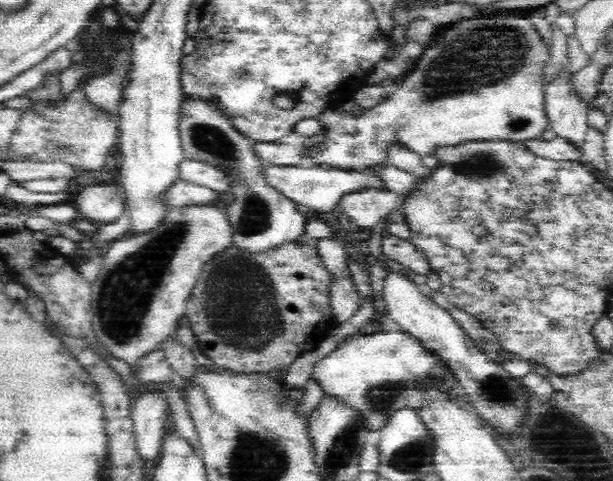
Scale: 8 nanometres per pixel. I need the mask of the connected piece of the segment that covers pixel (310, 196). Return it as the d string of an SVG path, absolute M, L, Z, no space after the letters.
M264 161L258 162L258 173L263 176L263 182L272 188L276 194L290 200L301 210L312 210L316 213L333 212L344 196L362 192L362 190L374 190L375 192L392 192L390 184L382 179L381 167L364 171L347 171L346 169L328 169L316 165L276 166Z

